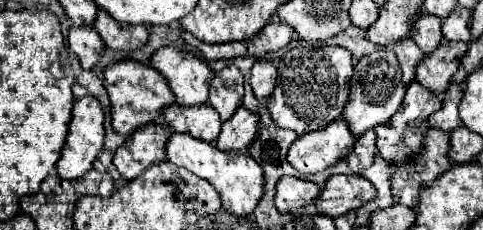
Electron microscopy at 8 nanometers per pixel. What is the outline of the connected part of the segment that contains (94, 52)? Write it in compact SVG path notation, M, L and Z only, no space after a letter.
M86 26L70 28L68 48L78 56L82 68L86 68L86 70L90 70L100 60L100 54L104 52L102 38L98 36L98 32L92 26L90 28L86 28Z

